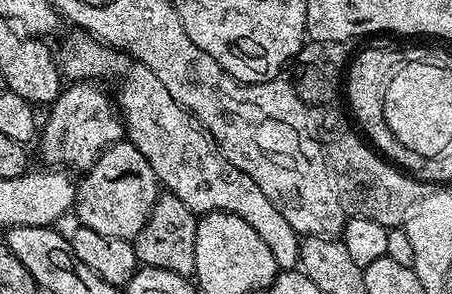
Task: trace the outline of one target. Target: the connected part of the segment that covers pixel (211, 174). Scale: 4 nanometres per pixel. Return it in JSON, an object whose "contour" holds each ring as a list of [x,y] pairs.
{"contour":[[[80,30],[70,32],[72,33],[66,38],[61,52],[59,48],[59,67],[62,77],[69,82],[114,80],[117,83],[115,103],[120,111],[121,119],[125,122],[125,136],[129,143],[135,146],[135,150],[139,150],[139,154],[143,154],[143,158],[151,162],[151,170],[155,170],[160,187],[164,191],[175,194],[175,198],[179,198],[195,214],[234,212],[239,218],[243,218],[243,222],[247,222],[247,226],[251,226],[251,230],[255,230],[255,234],[259,234],[259,238],[263,238],[263,242],[267,242],[267,247],[271,249],[278,269],[296,269],[301,263],[302,237],[293,229],[291,222],[283,218],[275,202],[271,202],[271,198],[267,198],[267,194],[263,194],[263,190],[259,190],[259,186],[255,186],[254,180],[247,178],[243,170],[235,167],[222,154],[212,136],[185,111],[183,106],[179,106],[179,102],[175,102],[175,98],[171,98],[171,94],[167,94],[163,82],[159,82],[159,78],[155,78],[155,74],[151,74],[151,70],[147,70],[145,64],[134,60],[128,52],[119,52],[108,44],[101,44],[88,32]]]}

